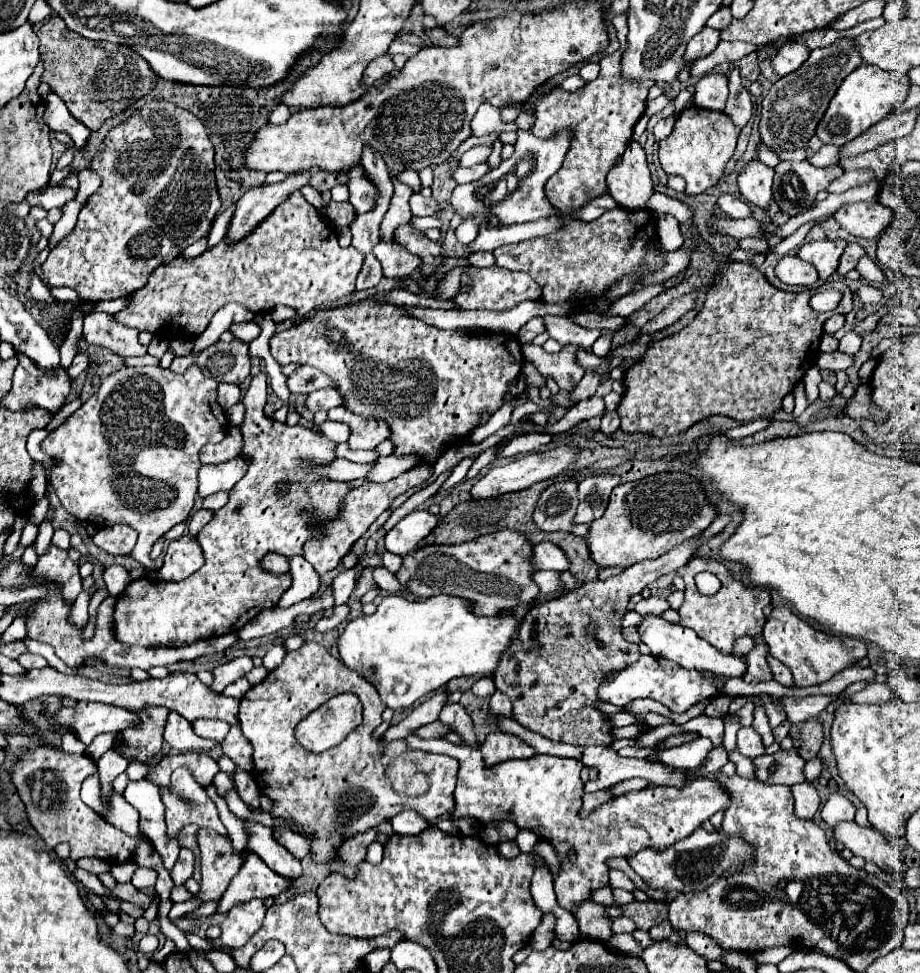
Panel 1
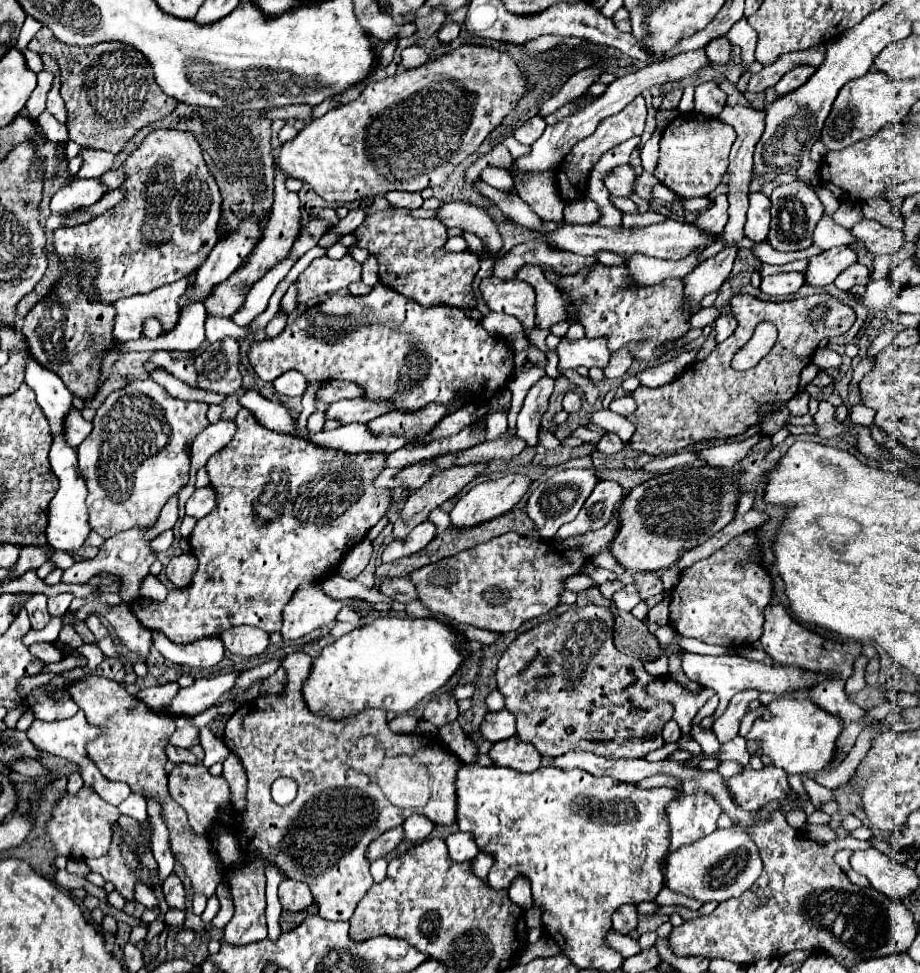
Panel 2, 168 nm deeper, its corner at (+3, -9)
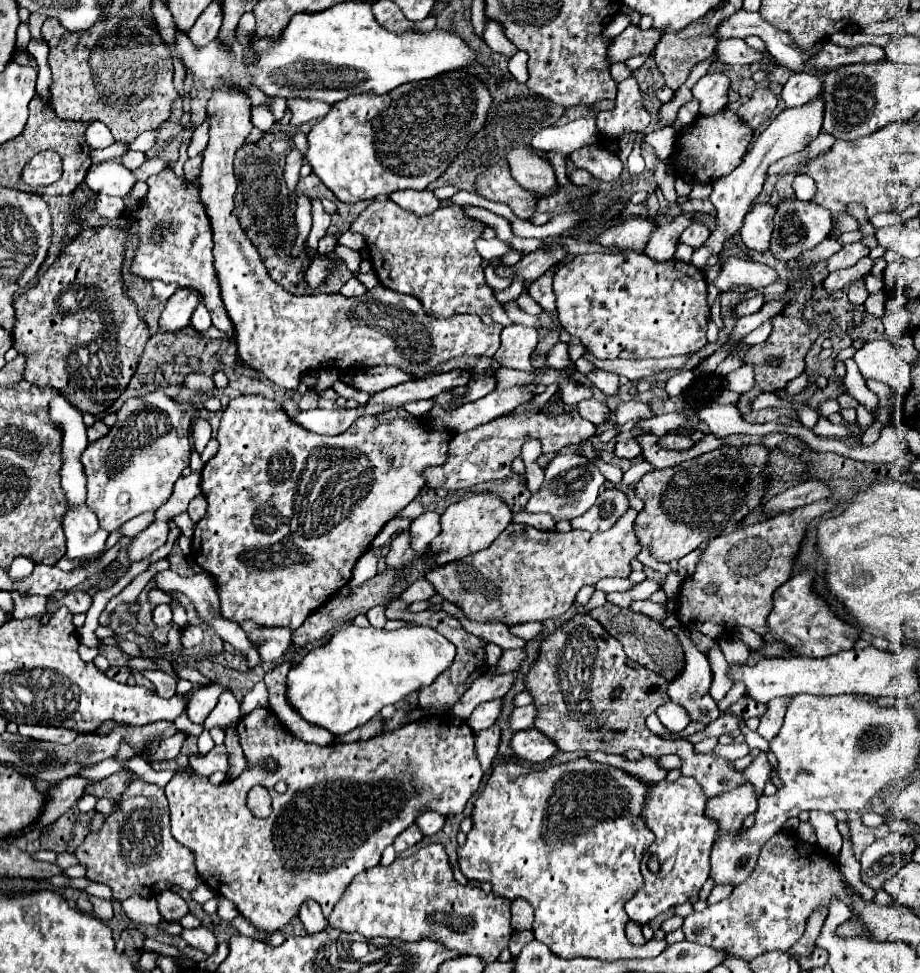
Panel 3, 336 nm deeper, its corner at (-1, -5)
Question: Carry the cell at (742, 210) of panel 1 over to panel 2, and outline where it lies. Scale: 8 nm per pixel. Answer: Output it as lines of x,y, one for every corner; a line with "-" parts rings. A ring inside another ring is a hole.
726,194
716,196
716,200
710,204
710,208
706,208
694,222
692,226
696,226
698,230
702,230
704,234
720,234
728,222
728,206
726,206

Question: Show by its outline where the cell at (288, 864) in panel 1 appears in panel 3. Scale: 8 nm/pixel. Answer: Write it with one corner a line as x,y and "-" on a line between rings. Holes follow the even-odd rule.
304,902
300,906
300,910
298,910
298,918
302,920
308,934
320,932
320,930
324,930
328,926
328,920
324,918
322,908
318,906
318,902

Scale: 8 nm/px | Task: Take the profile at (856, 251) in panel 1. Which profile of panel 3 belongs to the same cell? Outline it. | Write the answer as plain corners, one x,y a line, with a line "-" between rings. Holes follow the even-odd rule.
860,278
860,280
856,280
856,282
850,284
848,298
854,304
864,304
864,300
868,298
868,292
866,292
866,286
864,286
864,278

